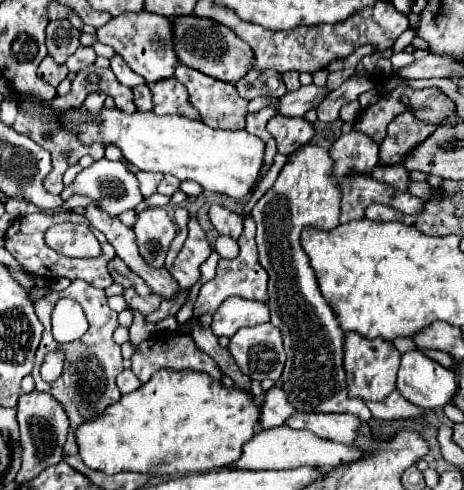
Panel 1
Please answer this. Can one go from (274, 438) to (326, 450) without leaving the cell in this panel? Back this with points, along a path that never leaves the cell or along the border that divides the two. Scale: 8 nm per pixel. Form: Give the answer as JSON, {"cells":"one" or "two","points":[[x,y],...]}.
{"cells":"one","points":[[281,438]]}

